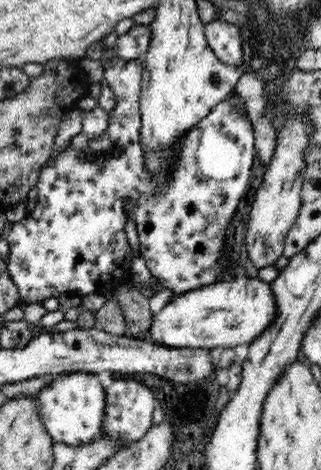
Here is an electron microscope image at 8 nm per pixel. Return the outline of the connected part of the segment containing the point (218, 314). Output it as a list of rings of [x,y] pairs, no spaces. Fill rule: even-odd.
[[[259,276],[237,277],[219,281],[174,296],[154,315],[150,336],[155,336],[161,346],[195,347],[211,350],[214,347],[235,349],[251,345],[264,335],[277,319],[277,298],[271,282]]]

